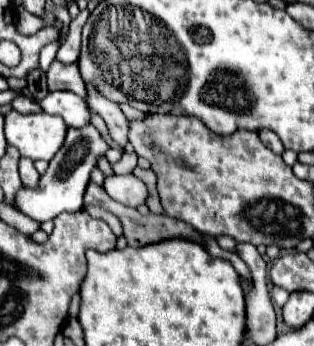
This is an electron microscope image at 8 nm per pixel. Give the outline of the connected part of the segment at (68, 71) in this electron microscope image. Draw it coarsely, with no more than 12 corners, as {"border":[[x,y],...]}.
{"border":[[53,61],[49,91],[73,91],[87,97],[77,63]]}

